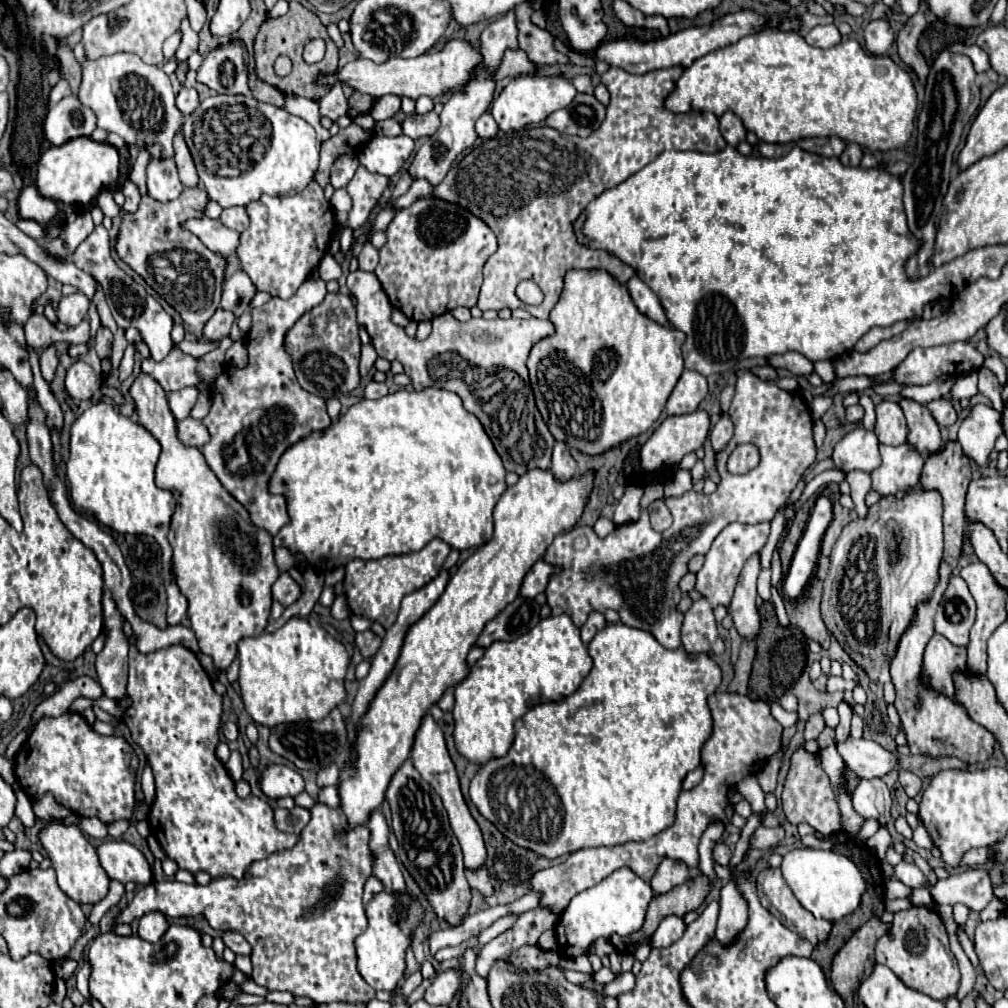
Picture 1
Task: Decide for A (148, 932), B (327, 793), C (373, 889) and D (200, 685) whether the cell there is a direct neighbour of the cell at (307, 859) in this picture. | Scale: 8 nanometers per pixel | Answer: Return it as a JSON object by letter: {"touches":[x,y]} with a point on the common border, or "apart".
{"A":{"touches":[153,911]},"B":{"touches":[326,805]},"C":{"touches":[364,884]},"D":{"touches":[257,861]}}

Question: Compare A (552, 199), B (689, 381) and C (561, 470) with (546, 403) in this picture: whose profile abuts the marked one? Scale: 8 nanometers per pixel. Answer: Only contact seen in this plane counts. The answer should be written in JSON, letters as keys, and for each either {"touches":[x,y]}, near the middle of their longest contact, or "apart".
{"A":{"touches":[583,269]},"B":{"touches":[672,389]},"C":{"touches":[563,443]}}

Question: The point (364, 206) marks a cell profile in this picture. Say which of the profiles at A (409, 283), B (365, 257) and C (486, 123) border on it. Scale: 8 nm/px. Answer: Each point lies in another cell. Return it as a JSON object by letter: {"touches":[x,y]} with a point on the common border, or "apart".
{"A":"apart","B":"apart","C":"apart"}

